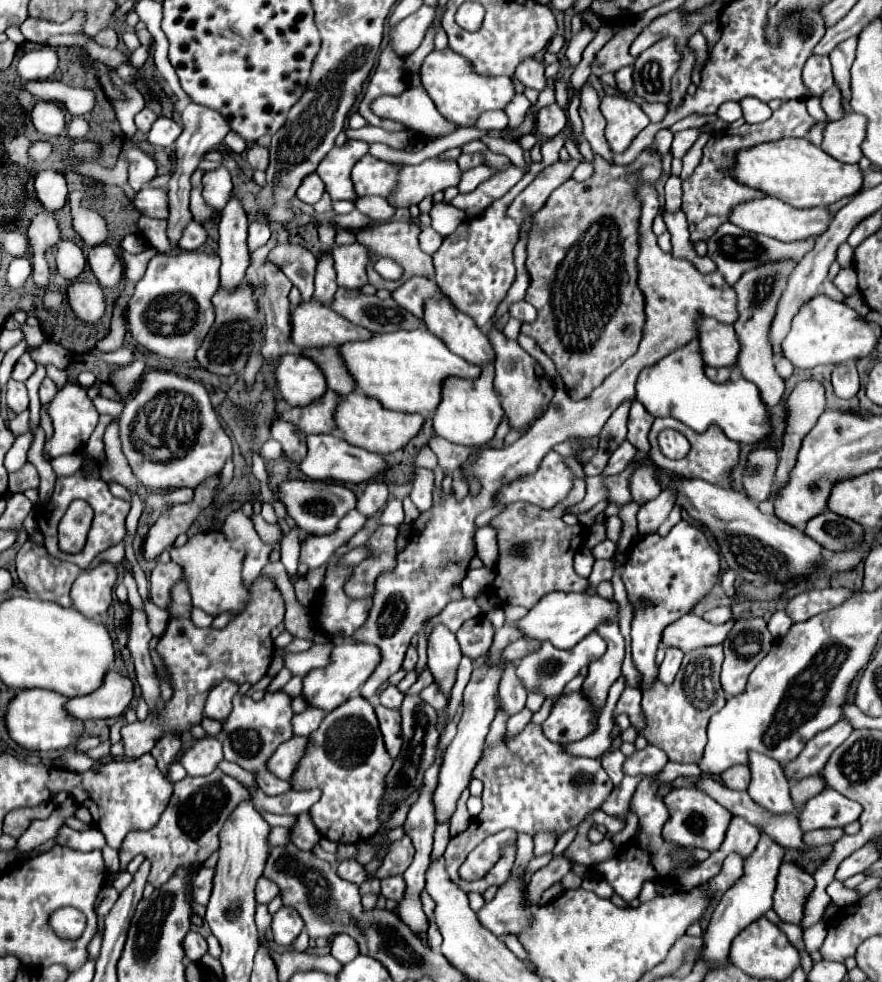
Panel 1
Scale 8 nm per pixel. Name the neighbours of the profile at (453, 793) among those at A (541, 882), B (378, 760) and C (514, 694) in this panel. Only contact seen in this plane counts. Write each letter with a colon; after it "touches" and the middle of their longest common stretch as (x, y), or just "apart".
A: apart
B: apart
C: touches (500, 683)

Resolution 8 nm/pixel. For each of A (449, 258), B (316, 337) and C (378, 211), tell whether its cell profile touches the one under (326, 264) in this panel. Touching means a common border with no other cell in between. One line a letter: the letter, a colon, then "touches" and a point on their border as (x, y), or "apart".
A: apart
B: touches (320, 301)
C: apart

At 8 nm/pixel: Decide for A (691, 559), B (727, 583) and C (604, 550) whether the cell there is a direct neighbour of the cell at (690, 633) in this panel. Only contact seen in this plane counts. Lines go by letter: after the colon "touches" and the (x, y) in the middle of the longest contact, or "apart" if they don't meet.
A: touches (672, 622)
B: apart
C: apart

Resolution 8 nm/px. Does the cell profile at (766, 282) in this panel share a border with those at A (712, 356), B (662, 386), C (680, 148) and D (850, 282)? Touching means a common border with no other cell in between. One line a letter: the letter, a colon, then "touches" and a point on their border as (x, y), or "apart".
A: touches (738, 343)
B: touches (758, 392)
C: apart
D: apart

